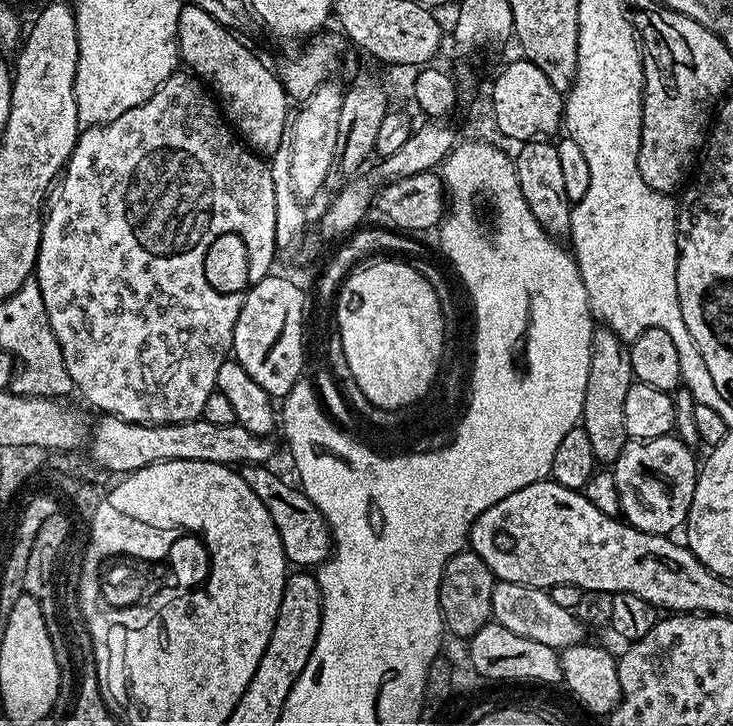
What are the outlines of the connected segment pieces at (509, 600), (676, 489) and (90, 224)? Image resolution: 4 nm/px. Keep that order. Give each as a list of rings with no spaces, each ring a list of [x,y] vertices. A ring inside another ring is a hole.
[[[502,580],[494,586],[492,620],[522,638],[542,642],[543,645],[557,650],[581,643],[586,635],[586,629],[576,617],[575,611],[562,610],[562,606],[555,604],[554,598],[550,598],[545,589],[522,586],[518,582]]]
[[[676,434],[659,436],[653,440],[629,439],[622,450],[620,457],[614,465],[614,475],[618,486],[620,498],[620,511],[623,519],[633,524],[638,530],[652,532],[656,536],[666,536],[675,533],[675,528],[685,523],[688,519],[690,502],[694,498],[696,473],[698,471],[698,458],[693,455],[693,449],[680,439]]]
[[[173,74],[170,78],[166,78],[166,82],[162,82],[162,86],[157,92],[146,102],[134,106],[134,110],[126,110],[126,114],[118,114],[118,118],[114,118],[109,124],[94,124],[85,127],[80,135],[77,136],[74,150],[70,154],[67,164],[64,166],[64,171],[58,180],[58,187],[55,189],[50,203],[47,205],[46,215],[42,220],[40,249],[36,255],[36,267],[34,269],[34,279],[36,279],[38,286],[42,290],[42,302],[46,302],[46,314],[50,318],[50,326],[54,330],[54,338],[58,338],[58,346],[62,346],[62,358],[66,362],[66,370],[70,370],[73,389],[75,389],[77,393],[81,392],[81,394],[84,395],[85,402],[93,404],[93,406],[97,408],[97,413],[117,416],[131,424],[184,424],[188,420],[201,419],[204,415],[206,398],[210,398],[210,394],[216,391],[218,366],[222,366],[222,362],[229,359],[232,351],[232,339],[234,338],[234,322],[238,322],[238,314],[242,310],[242,302],[244,301],[243,291],[232,290],[236,292],[227,292],[224,288],[215,288],[215,286],[212,285],[212,278],[208,274],[208,265],[214,270],[217,269],[217,271],[221,269],[221,260],[224,257],[224,246],[220,246],[220,238],[222,238],[222,236],[234,236],[234,238],[238,238],[238,240],[242,242],[242,246],[246,246],[246,252],[248,252],[248,258],[250,258],[250,270],[252,270],[250,286],[258,283],[262,277],[269,275],[271,268],[268,267],[271,266],[272,259],[278,254],[278,247],[275,240],[274,179],[271,177],[269,165],[265,163],[257,153],[253,152],[252,149],[240,139],[239,135],[229,127],[225,117],[222,115],[221,109],[218,107],[217,101],[210,95],[209,89],[191,74],[180,75],[181,74]]]

